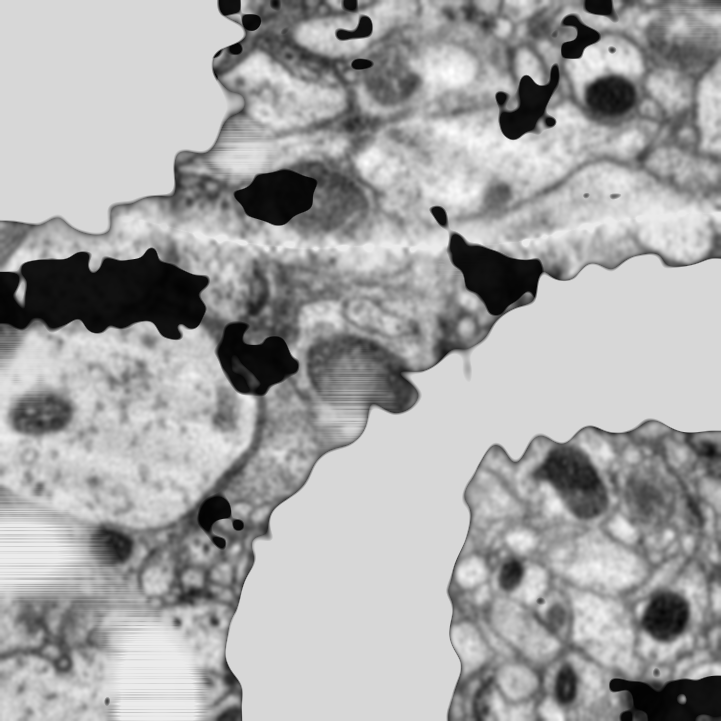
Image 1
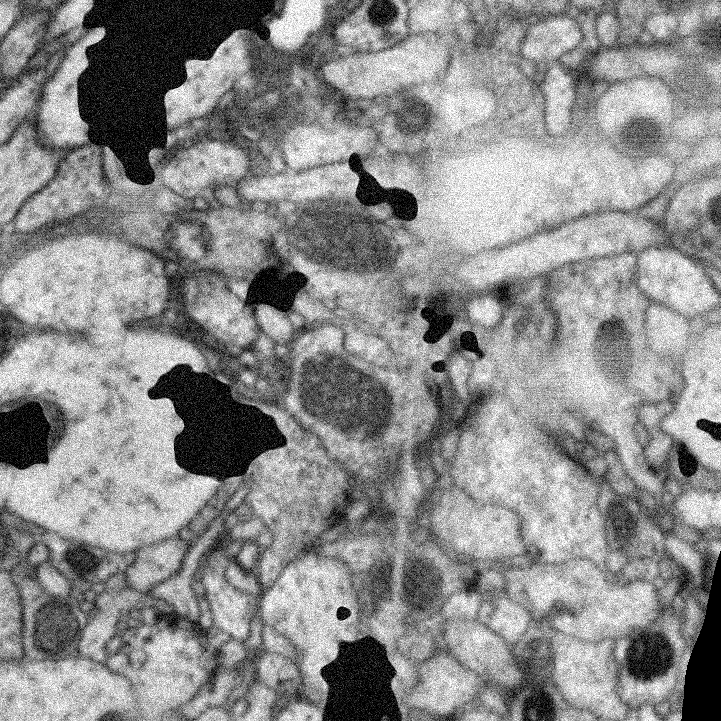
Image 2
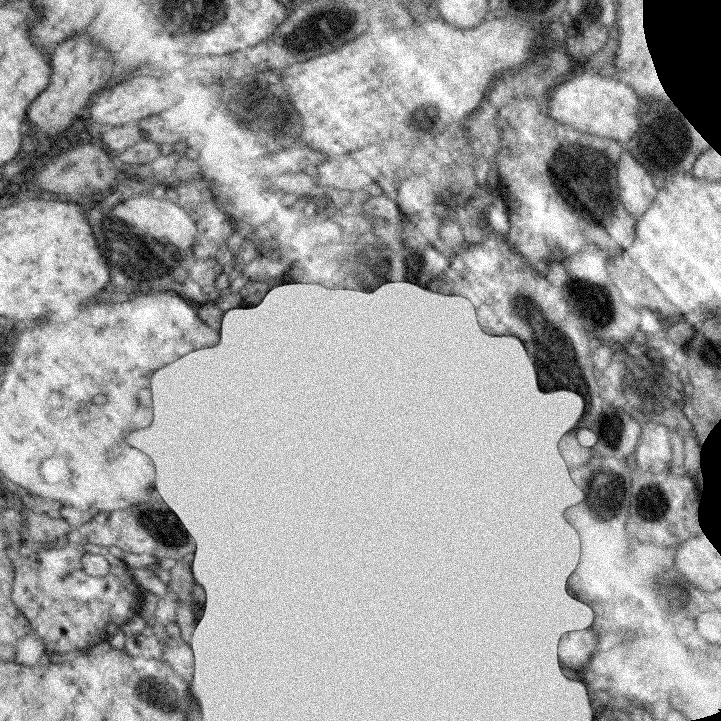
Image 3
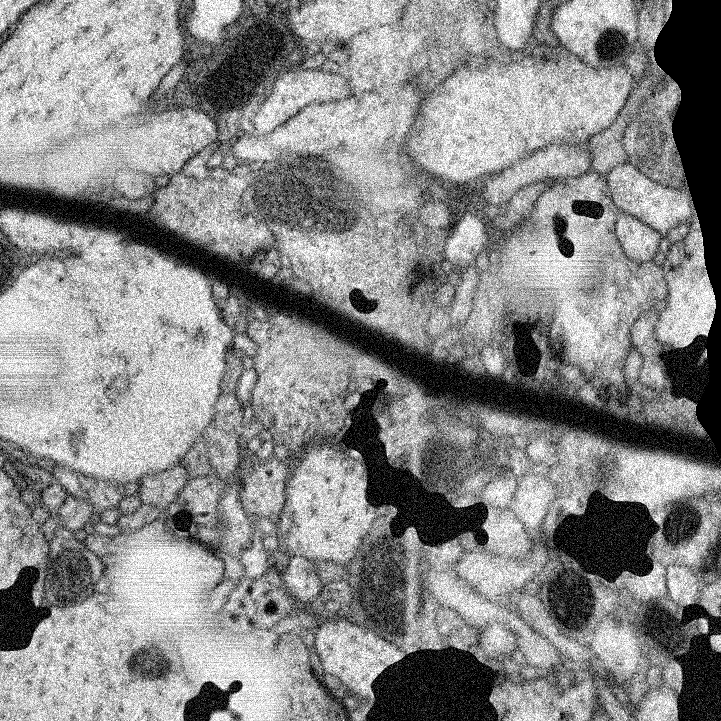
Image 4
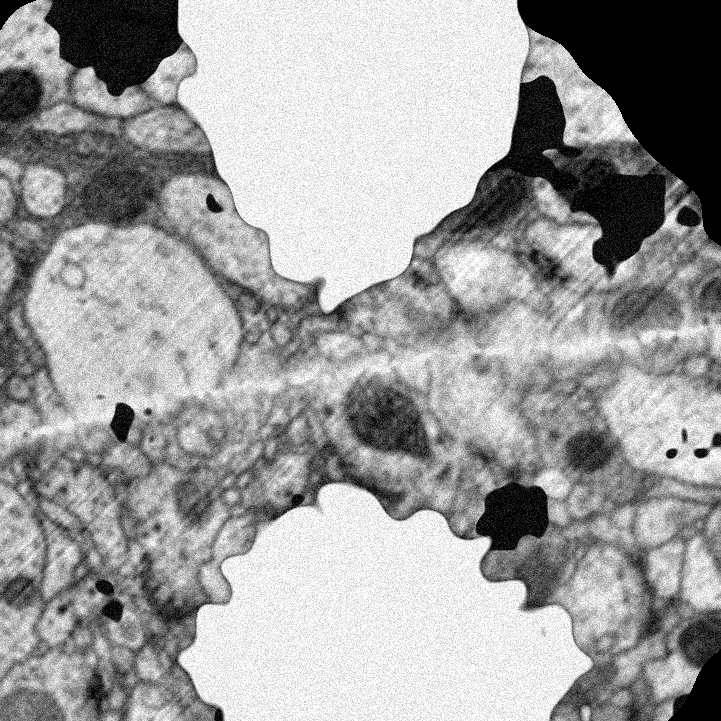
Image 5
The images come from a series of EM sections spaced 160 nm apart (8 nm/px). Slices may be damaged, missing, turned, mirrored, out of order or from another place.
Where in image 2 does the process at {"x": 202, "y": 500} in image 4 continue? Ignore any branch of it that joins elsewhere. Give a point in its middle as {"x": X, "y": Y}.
{"x": 231, "y": 612}

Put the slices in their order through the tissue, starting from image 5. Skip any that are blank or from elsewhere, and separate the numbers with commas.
5, 4, 2, 1, 3

